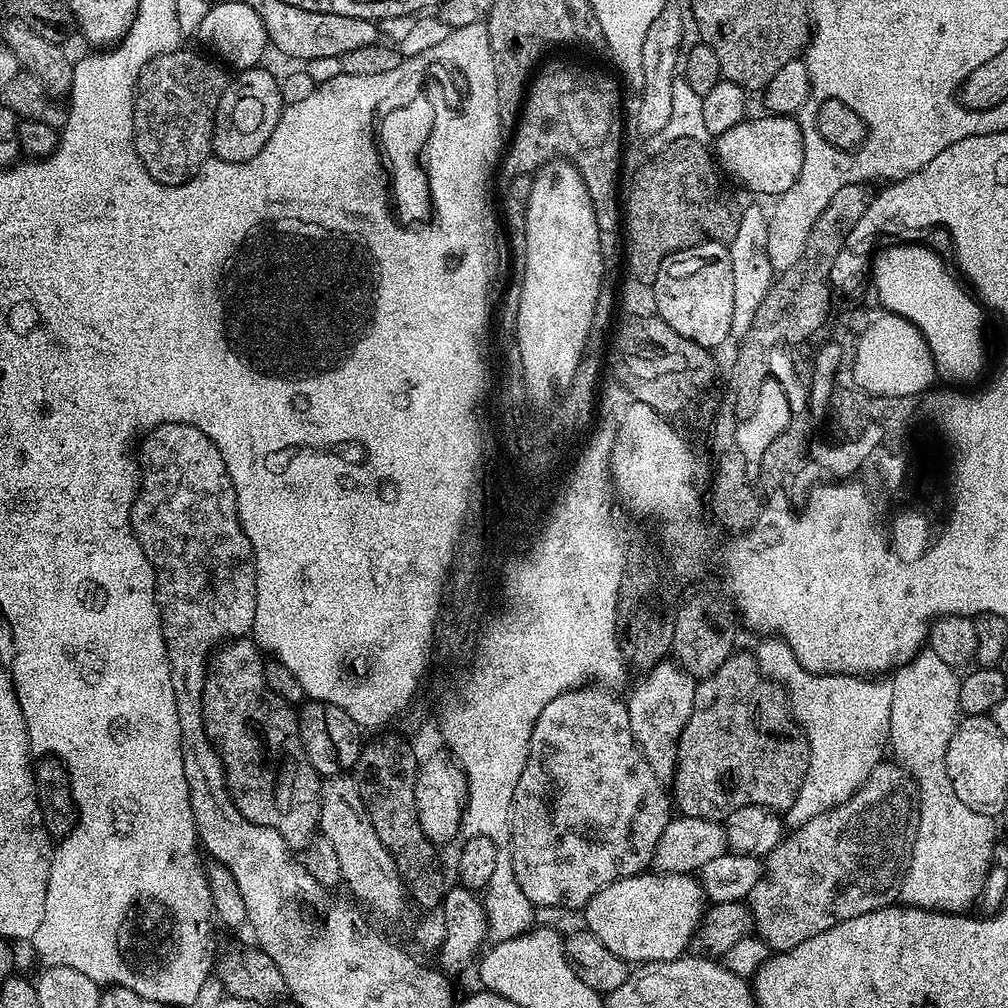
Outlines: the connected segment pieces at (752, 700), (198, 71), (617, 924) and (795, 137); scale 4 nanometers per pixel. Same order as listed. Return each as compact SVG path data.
M739 652L729 656L712 675L697 683L694 708L690 710L690 718L684 727L684 745L674 777L676 796L685 813L703 820L723 821L733 808L745 804L777 814L787 813L788 808L794 806L794 798L798 798L798 790L808 769L808 741L790 711L785 693L780 693L772 685L773 681L760 671L749 653L747 656Z
M181 50L160 56L141 72L136 100L132 104L138 158L150 156L151 164L161 180L187 183L196 172L207 165L212 152L212 125L216 123L216 107L226 87L226 75L223 72L225 69L220 68L203 60L196 52Z
M648 875L610 882L582 909L587 931L594 933L606 950L632 966L679 960L689 951L692 935L700 927L706 911L706 897L689 875Z
M763 114L758 118L746 118L738 126L732 126L715 141L714 156L719 169L758 194L775 198L790 189L802 170L804 140L800 125L789 116Z

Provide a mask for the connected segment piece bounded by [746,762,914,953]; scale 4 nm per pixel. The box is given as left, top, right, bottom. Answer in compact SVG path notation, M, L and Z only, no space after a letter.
M881 762L878 766L874 766L868 781L847 802L838 805L836 808L831 808L828 812L818 814L818 818L812 818L810 822L806 822L800 828L791 829L790 834L781 839L780 845L773 852L768 853L762 864L760 881L756 883L754 890L748 895L746 907L752 914L755 935L764 941L764 945L769 950L773 953L789 952L794 950L794 946L801 945L808 938L814 938L816 934L822 934L824 930L830 930L834 926L838 926L840 922L846 922L850 918L858 918L862 914L870 914L874 910L886 908L897 903L900 895L900 885L904 878L914 839L914 800L910 795L909 784L909 777L899 764Z

